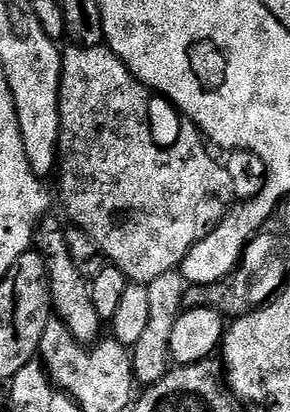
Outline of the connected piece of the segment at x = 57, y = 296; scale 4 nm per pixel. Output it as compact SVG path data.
M54 215L44 217L35 231L34 244L37 246L38 252L42 253L49 271L51 308L54 316L63 321L65 327L69 327L69 331L82 345L90 346L100 340L101 334L99 332L102 329L104 332L105 323L97 315L97 307L93 307L89 278L81 275L81 271L77 271L77 266L73 264L73 258L69 256L69 246L65 243L67 229L64 222L60 221Z

